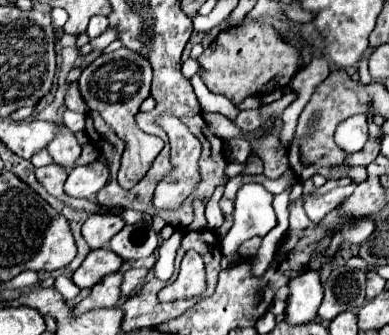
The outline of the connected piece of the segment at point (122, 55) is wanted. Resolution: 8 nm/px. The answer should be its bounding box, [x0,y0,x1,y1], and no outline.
[77,48,164,188]

